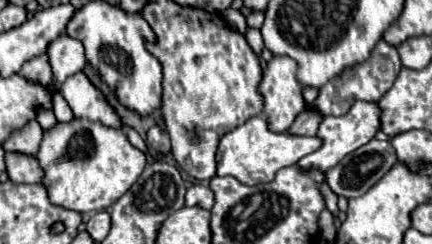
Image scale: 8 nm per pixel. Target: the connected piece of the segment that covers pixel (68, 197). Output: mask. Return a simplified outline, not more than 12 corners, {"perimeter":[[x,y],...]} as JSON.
{"perimeter":[[84,118],[36,158],[52,204],[110,208],[146,166],[122,130]]}

